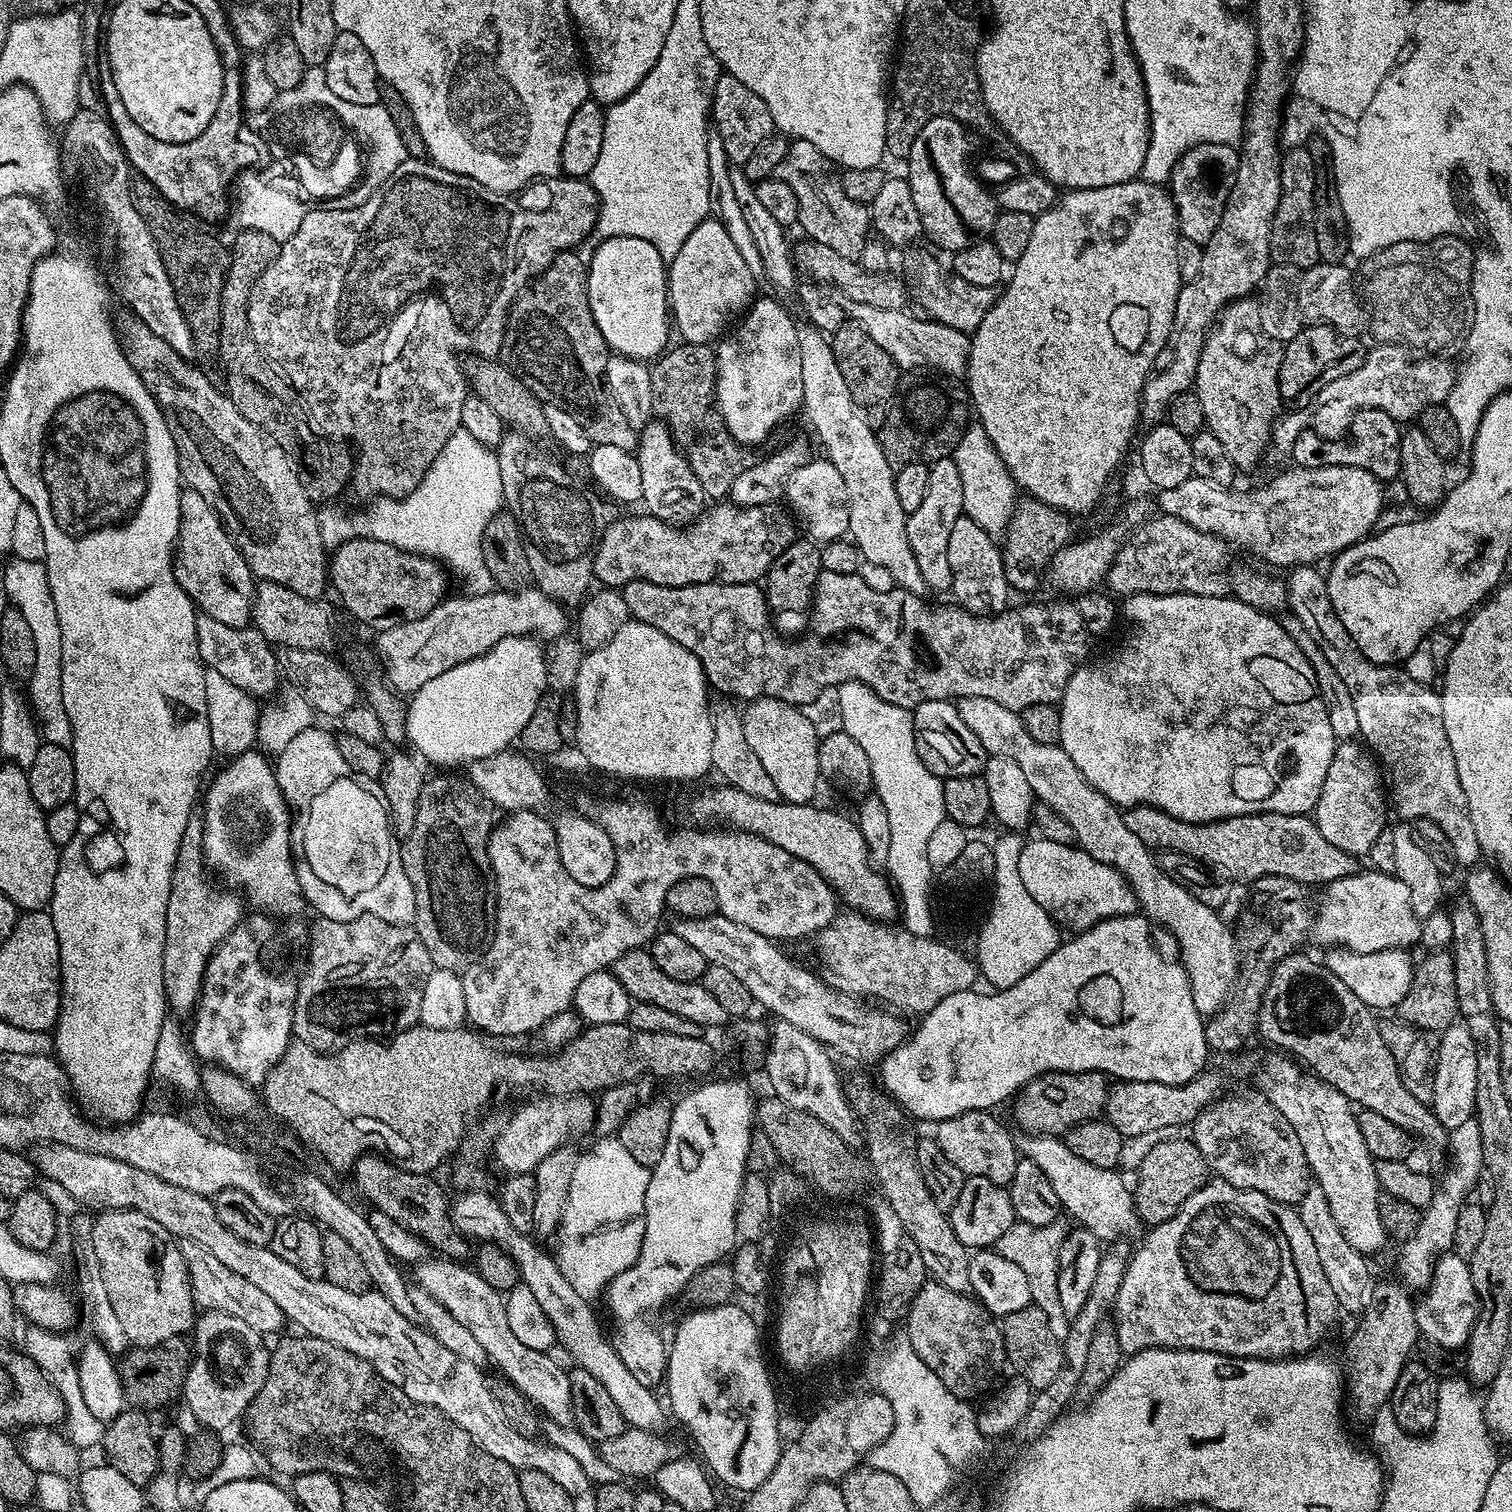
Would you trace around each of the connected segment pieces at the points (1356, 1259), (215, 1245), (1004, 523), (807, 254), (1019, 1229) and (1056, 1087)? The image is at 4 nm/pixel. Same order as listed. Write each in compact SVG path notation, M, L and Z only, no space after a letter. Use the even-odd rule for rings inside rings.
M1310 1186L1306 1194L1300 1199L1298 1211L1302 1218L1302 1226L1306 1226L1306 1231L1314 1242L1314 1247L1318 1249L1318 1259L1322 1262L1322 1271L1326 1273L1326 1278L1330 1278L1330 1287L1334 1290L1334 1298L1341 1309L1348 1312L1363 1313L1364 1309L1372 1303L1372 1290L1374 1279L1372 1272L1368 1269L1365 1253L1354 1250L1350 1242L1338 1230L1338 1222L1334 1222L1334 1214L1330 1214L1330 1202L1326 1202L1326 1194L1317 1186Z
M65 1144L35 1145L31 1149L30 1159L41 1177L53 1180L66 1195L73 1196L80 1203L78 1205L85 1209L138 1210L154 1218L154 1222L160 1223L177 1241L198 1242L198 1246L210 1250L210 1254L214 1254L222 1266L234 1270L234 1274L242 1274L246 1282L263 1290L274 1306L282 1310L285 1321L292 1323L293 1320L303 1335L322 1338L322 1342L334 1342L334 1346L342 1346L342 1350L358 1354L358 1358L374 1366L379 1376L398 1385L406 1398L436 1408L446 1414L446 1418L462 1426L462 1430L474 1437L486 1454L502 1458L502 1462L519 1473L538 1470L554 1478L558 1486L573 1494L590 1487L586 1470L582 1470L582 1466L578 1466L578 1461L566 1454L566 1450L536 1436L518 1434L518 1430L506 1422L506 1414L502 1414L498 1402L494 1402L494 1394L490 1394L488 1380L481 1369L458 1358L451 1350L446 1350L446 1346L442 1346L442 1342L434 1339L417 1321L403 1317L380 1292L342 1290L342 1286L334 1286L328 1280L315 1280L302 1274L302 1270L290 1266L290 1262L282 1262L282 1258L278 1258L271 1247L251 1244L238 1238L234 1230L226 1230L218 1219L215 1203L209 1197L194 1194L194 1190L184 1190L182 1186L174 1186L152 1172L140 1170L124 1161L74 1150Z
M969 426L966 431L959 433L960 441L952 452L950 459L958 466L958 475L962 478L962 502L964 503L963 515L970 517L982 530L986 530L993 538L999 537L1008 529L1008 523L1012 517L1012 511L1018 503L1018 489L1012 481L1012 475L998 458L998 450L990 442L986 430L979 426Z
M804 238L801 241L801 244L795 245L794 248L795 267L801 273L804 271L808 275L805 277L811 278L813 281L819 282L829 289L837 288L837 290L832 290L839 293L841 297L844 295L848 299L847 303L849 305L865 304L866 306L882 306L883 308L896 309L903 309L905 307L905 281L903 279L900 281L898 277L892 276L893 274L868 272L853 257L838 254L834 250L830 250L830 246L822 246L817 240Z
M1017 1222L1012 1224L1010 1230L1006 1230L1006 1234L1002 1234L1002 1238L998 1238L994 1245L994 1250L1002 1254L1002 1258L1008 1258L1022 1269L1022 1274L1026 1274L1026 1282L1030 1282L1032 1304L1040 1307L1043 1314L1046 1314L1054 1337L1060 1341L1064 1341L1068 1334L1070 1319L1066 1310L1062 1310L1062 1301L1058 1298L1058 1250L1069 1234L1069 1229L1063 1228L1062 1225L1063 1223L1057 1222L1039 1228Z
M1047 1072L1016 1093L1012 1116L1024 1134L1060 1136L1080 1123L1097 1119L1108 1101L1109 1087L1109 1077L1102 1072Z

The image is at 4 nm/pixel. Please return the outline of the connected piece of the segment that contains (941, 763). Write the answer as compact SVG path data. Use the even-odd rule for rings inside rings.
M927 700L911 709L912 725L914 726L914 746L918 750L918 758L935 776L947 778L950 776L978 776L984 771L986 753L978 734L962 722L959 707L951 700Z

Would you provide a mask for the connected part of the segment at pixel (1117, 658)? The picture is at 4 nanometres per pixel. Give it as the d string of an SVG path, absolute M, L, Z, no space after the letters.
M1138 594L1137 596L1127 597L1123 601L1123 604L1122 620L1128 623L1128 633L1124 636L1124 648L1110 653L1105 660L1098 661L1096 665L1092 665L1092 662L1081 664L1077 668L1076 673L1070 678L1070 682L1064 691L1064 697L1058 701L1060 709L1060 738L1058 743L1060 747L1066 750L1066 754L1070 754L1070 762L1074 762L1074 766L1078 766L1082 778L1086 778L1086 782L1090 782L1090 786L1095 792L1100 792L1111 804L1115 804L1121 809L1137 808L1139 804L1145 804L1146 806L1154 806L1174 818L1182 818L1186 822L1198 822L1199 824L1202 822L1225 820L1226 818L1234 818L1235 816L1245 816L1246 814L1258 814L1259 812L1290 814L1291 816L1302 816L1311 813L1316 807L1319 794L1322 793L1322 784L1326 779L1326 772L1330 767L1331 759L1334 758L1338 741L1334 730L1330 730L1330 718L1326 714L1326 706L1322 702L1320 692L1316 688L1314 670L1310 666L1310 662L1298 650L1294 638L1290 638L1290 634L1286 634L1286 630L1280 625L1279 619L1267 612L1259 612L1254 606L1237 600L1231 595L1199 596L1198 594L1166 594L1165 596L1155 596L1154 594Z

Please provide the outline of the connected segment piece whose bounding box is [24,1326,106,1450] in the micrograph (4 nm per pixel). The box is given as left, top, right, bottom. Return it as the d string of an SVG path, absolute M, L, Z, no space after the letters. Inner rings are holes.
M32 1326L29 1329L26 1334L25 1351L42 1369L63 1399L65 1435L73 1445L81 1450L87 1450L94 1445L97 1447L103 1441L106 1426L103 1421L94 1418L94 1414L87 1409L86 1400L82 1396L81 1378L79 1378L81 1341L78 1342L70 1332L59 1332L39 1326Z

